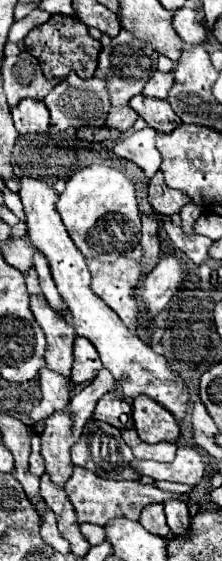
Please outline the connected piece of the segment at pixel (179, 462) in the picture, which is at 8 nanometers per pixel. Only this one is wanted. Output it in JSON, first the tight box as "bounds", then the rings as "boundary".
{"bounds":[133,446,205,486],"boundary":[[[179,446],[177,456],[171,464],[161,464],[153,460],[135,460],[133,466],[139,474],[149,476],[153,480],[169,480],[197,486],[205,476],[203,456],[193,446]]]}

